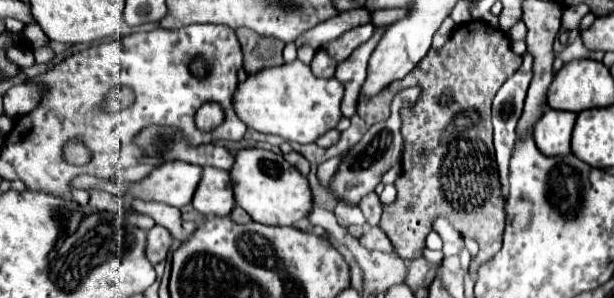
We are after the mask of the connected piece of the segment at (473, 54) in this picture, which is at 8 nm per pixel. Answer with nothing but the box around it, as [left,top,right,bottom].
[358,21,522,269]

